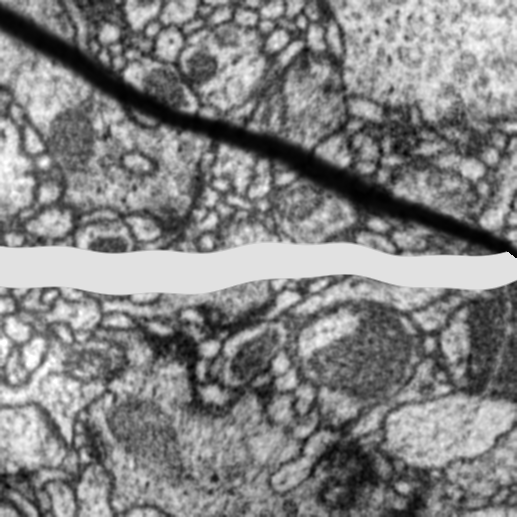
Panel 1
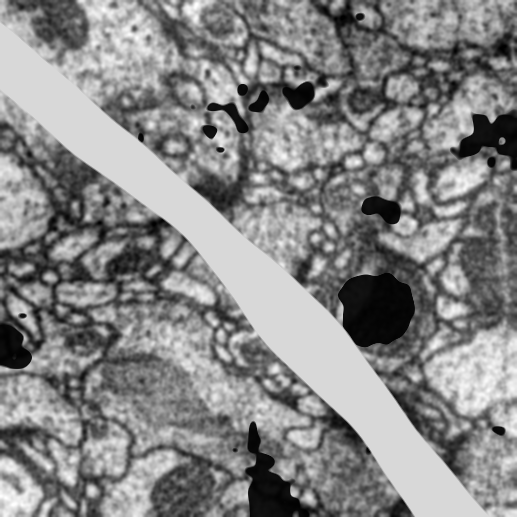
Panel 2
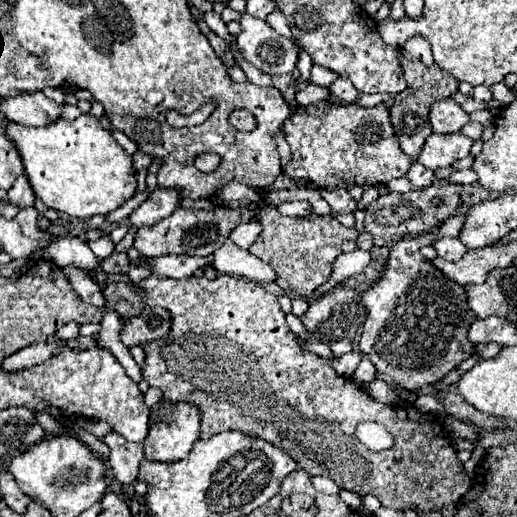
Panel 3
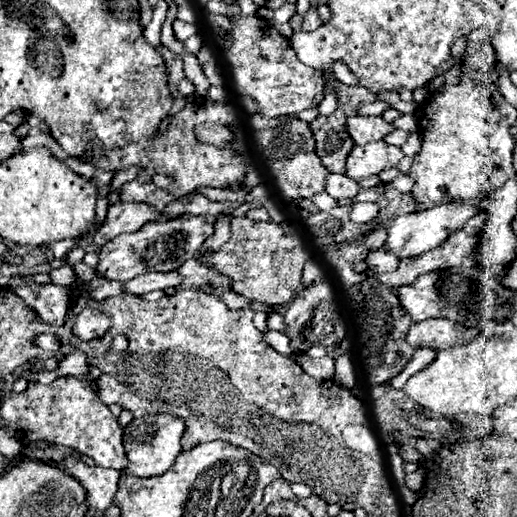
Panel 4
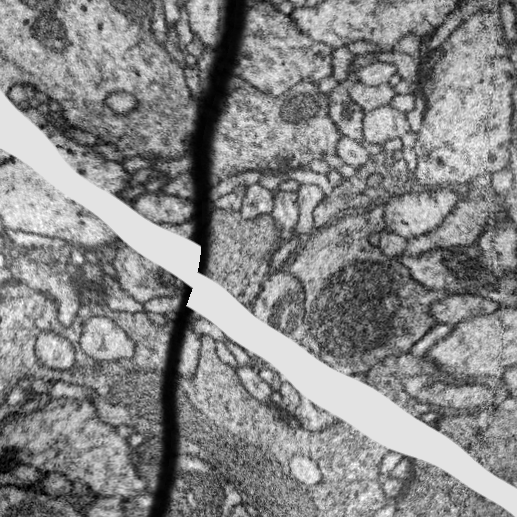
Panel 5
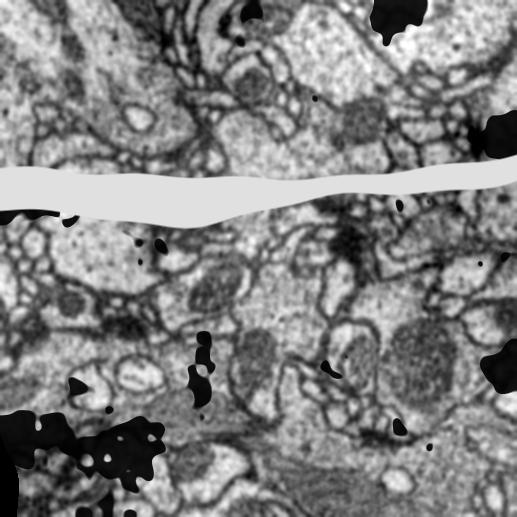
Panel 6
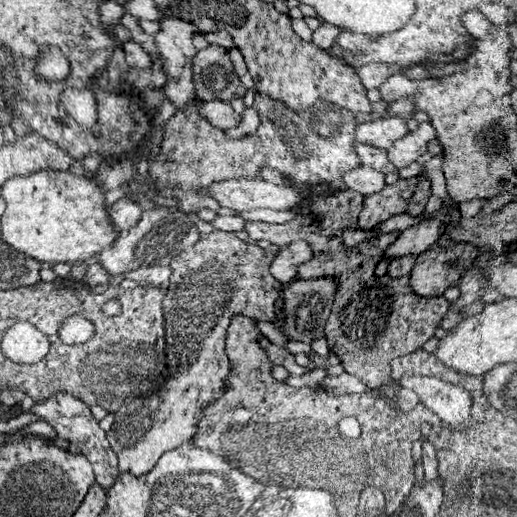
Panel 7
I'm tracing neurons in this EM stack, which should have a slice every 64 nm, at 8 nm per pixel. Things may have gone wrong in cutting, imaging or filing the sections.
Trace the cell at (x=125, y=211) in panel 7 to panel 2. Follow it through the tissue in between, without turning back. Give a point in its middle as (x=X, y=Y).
(x=70, y=247)

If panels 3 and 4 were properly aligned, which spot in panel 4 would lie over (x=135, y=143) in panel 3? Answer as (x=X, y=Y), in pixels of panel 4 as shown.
(x=86, y=168)

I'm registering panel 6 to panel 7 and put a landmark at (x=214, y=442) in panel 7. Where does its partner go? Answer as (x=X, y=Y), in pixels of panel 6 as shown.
(x=280, y=476)

